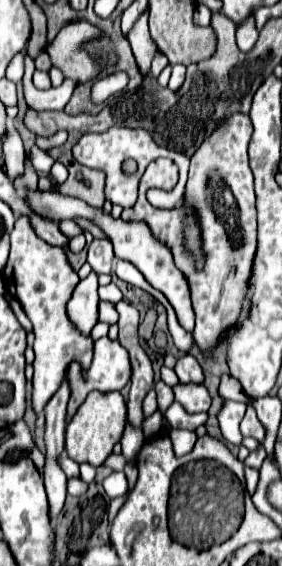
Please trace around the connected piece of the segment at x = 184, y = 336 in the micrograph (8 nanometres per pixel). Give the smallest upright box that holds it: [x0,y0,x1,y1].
[158,294,194,352]

